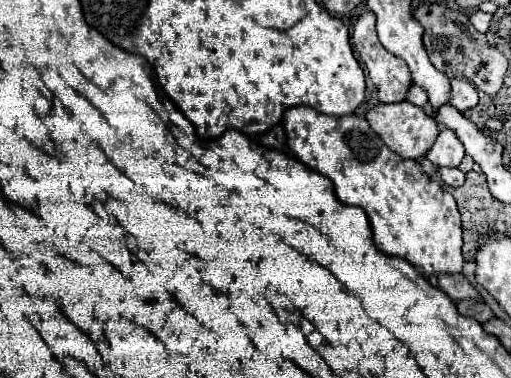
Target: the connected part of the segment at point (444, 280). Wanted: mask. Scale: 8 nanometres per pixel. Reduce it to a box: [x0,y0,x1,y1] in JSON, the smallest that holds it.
[437,273,481,301]

